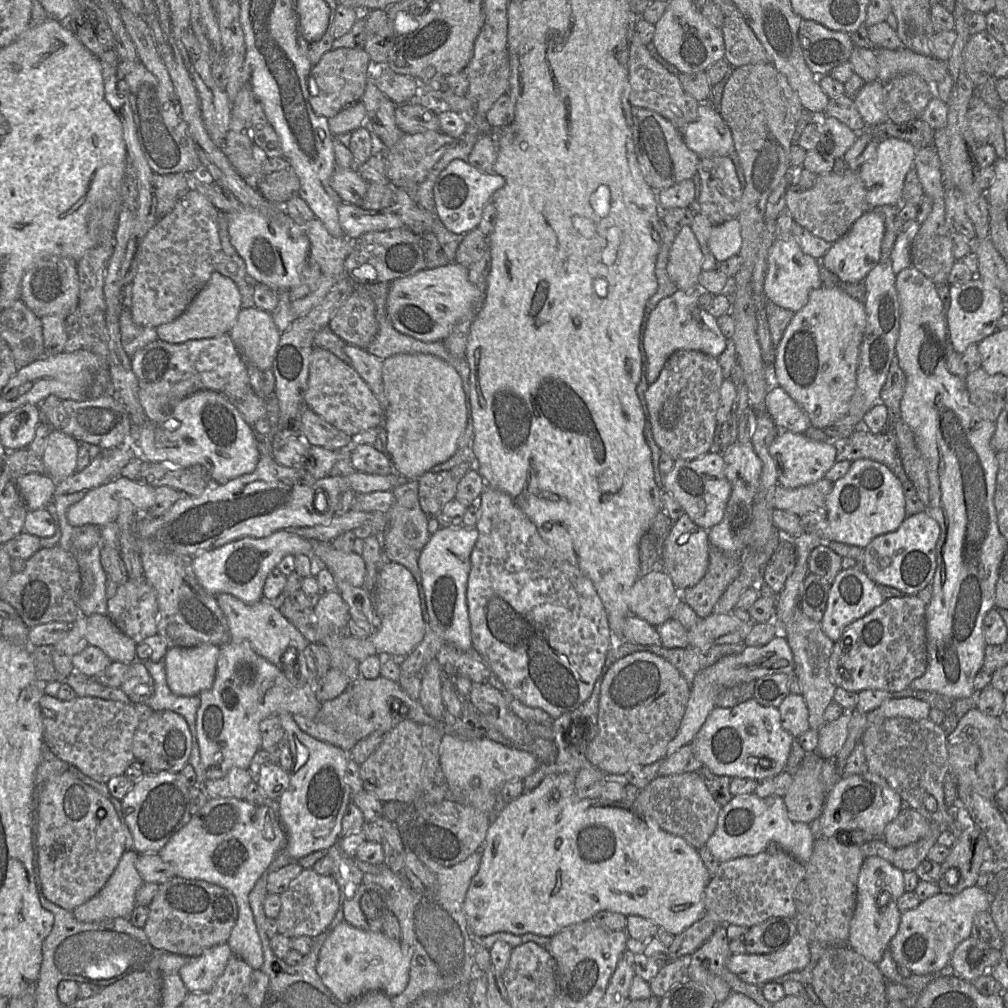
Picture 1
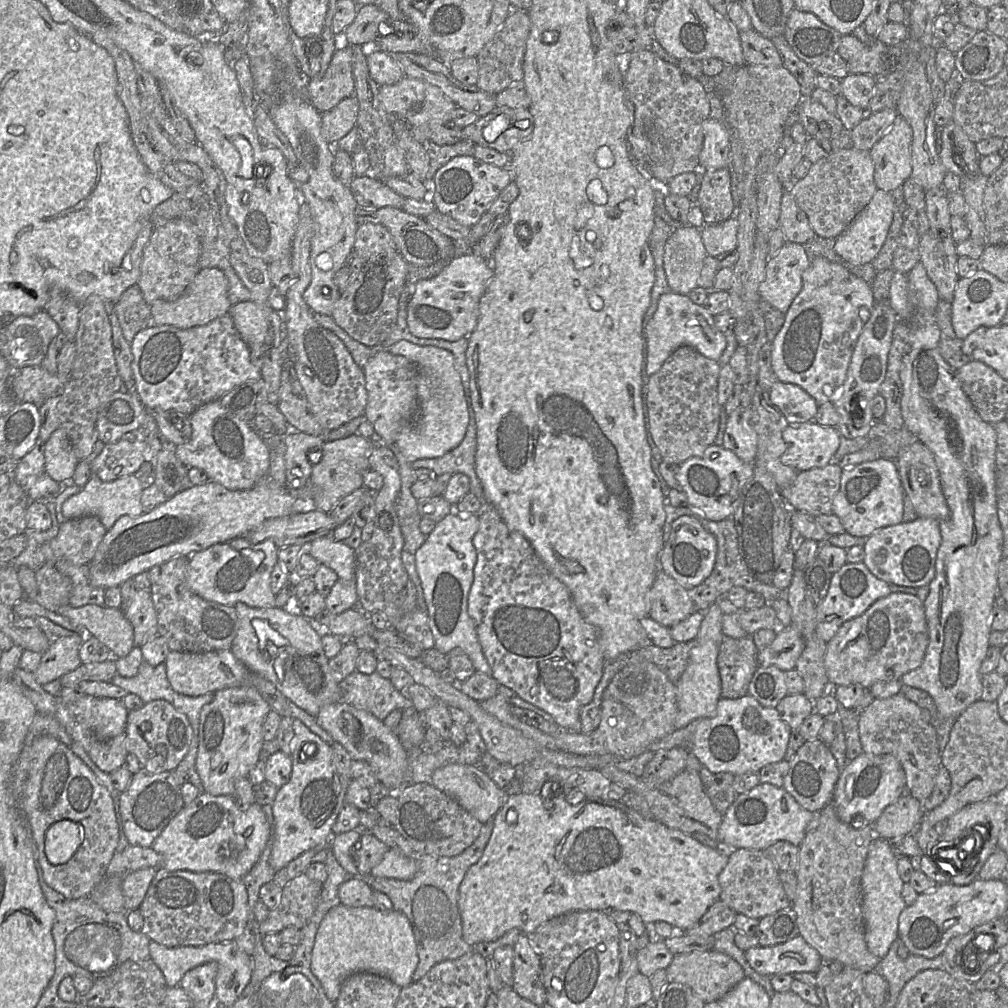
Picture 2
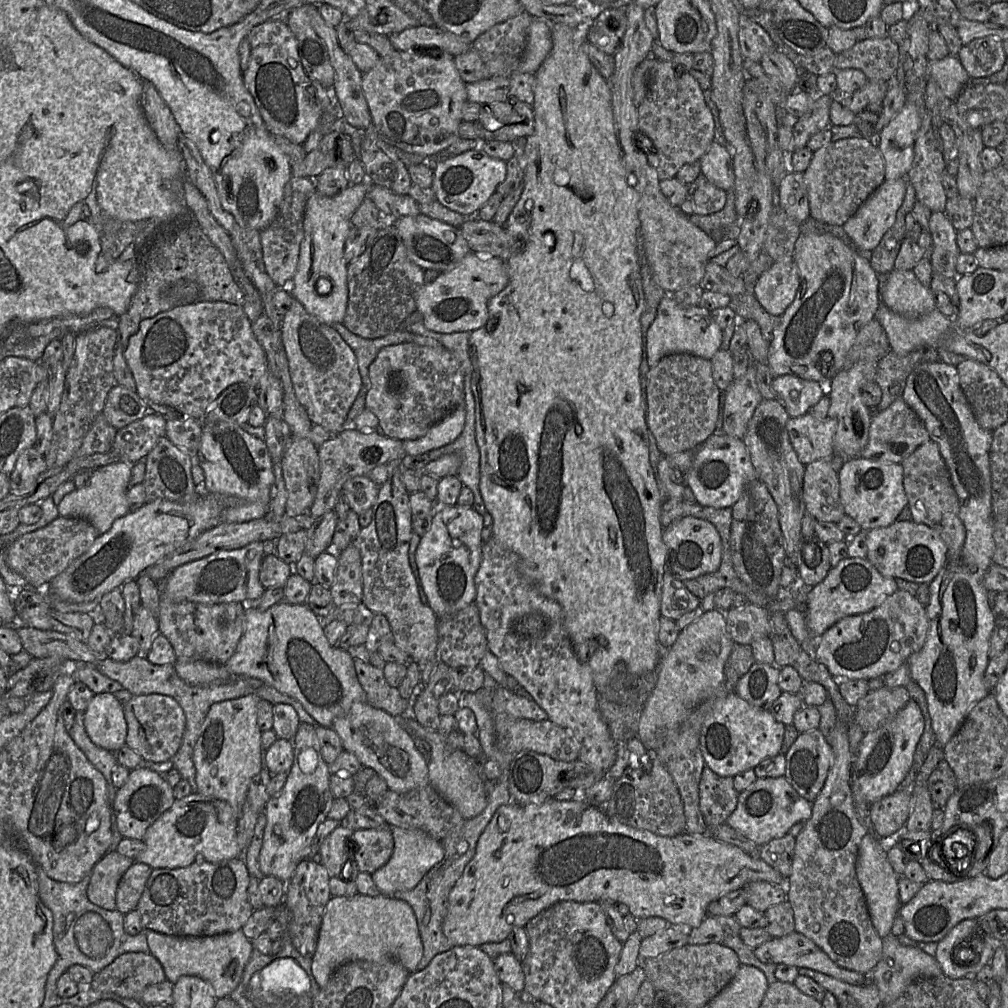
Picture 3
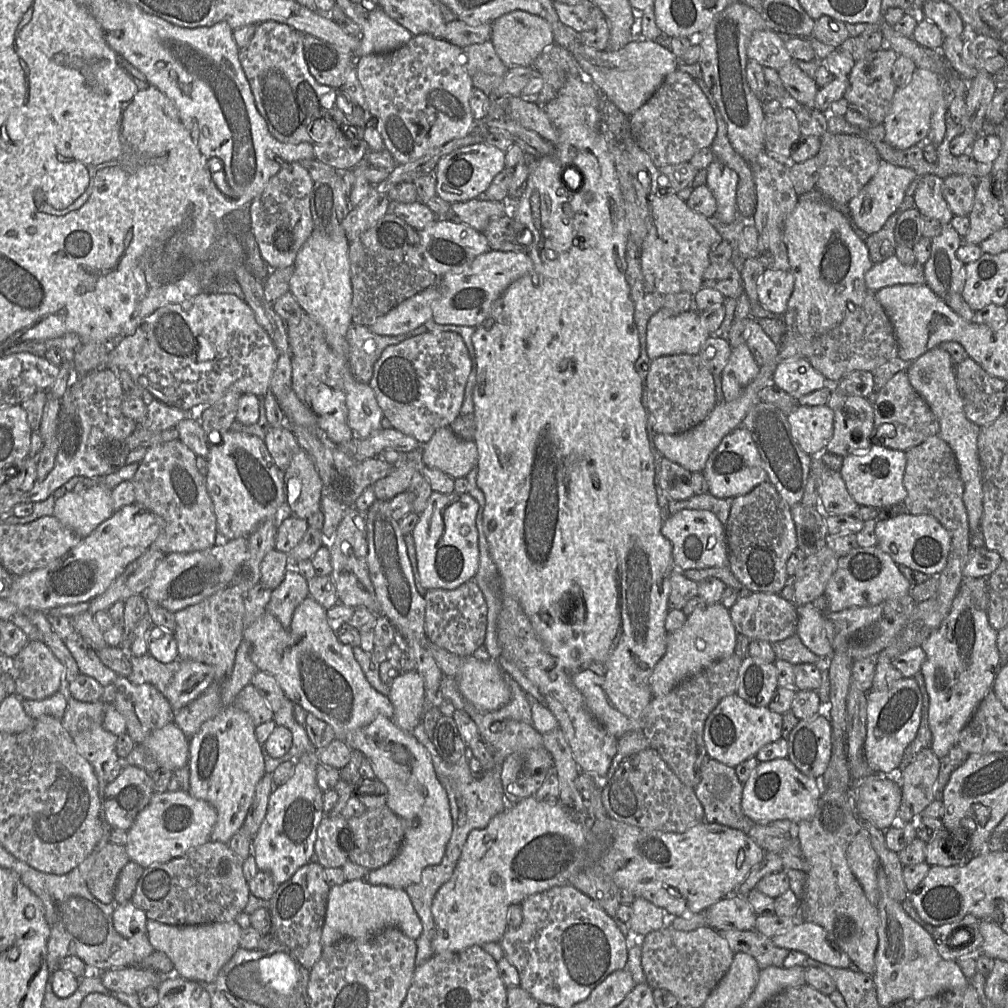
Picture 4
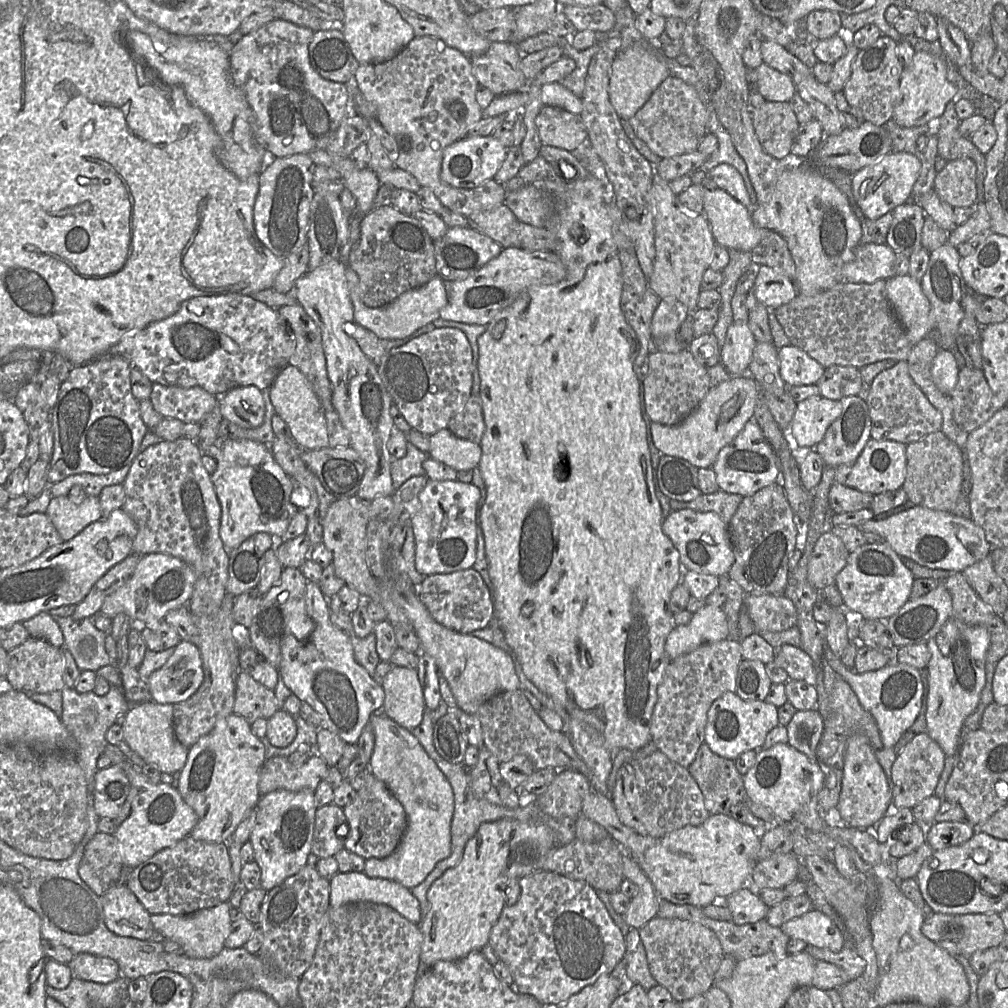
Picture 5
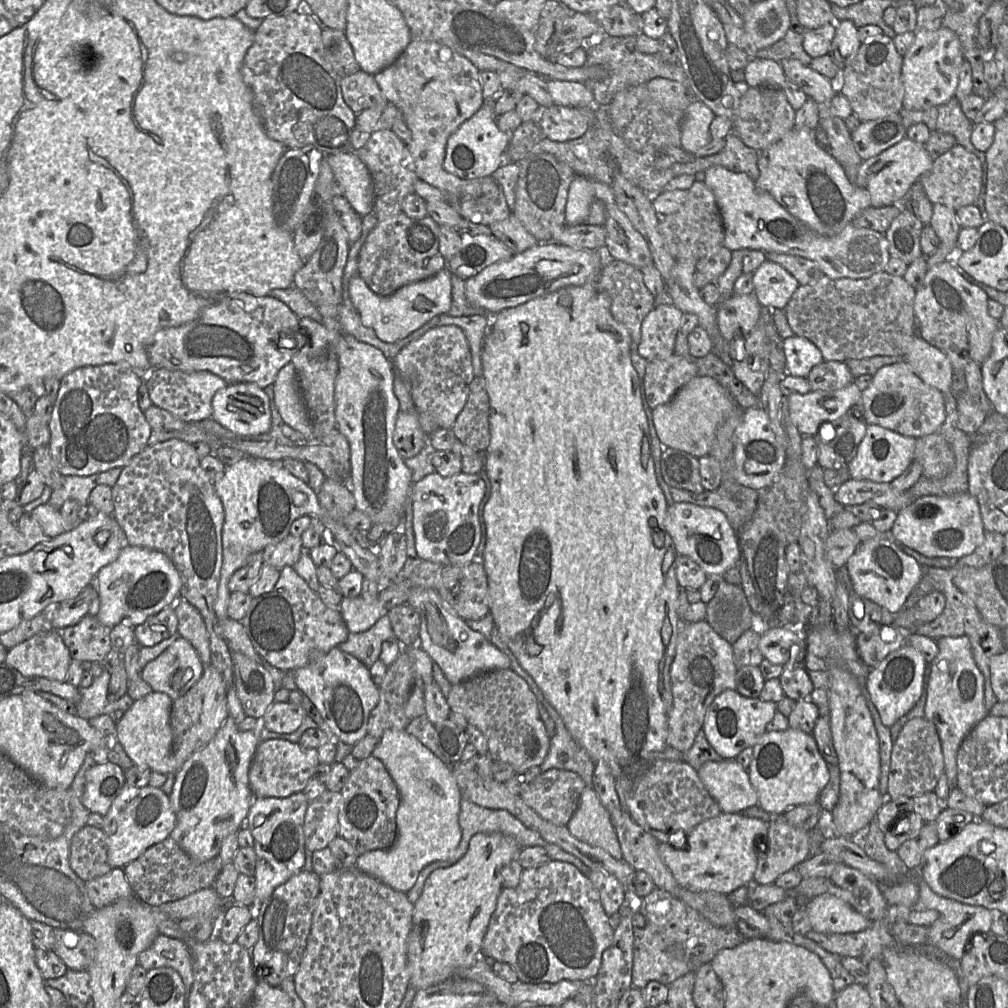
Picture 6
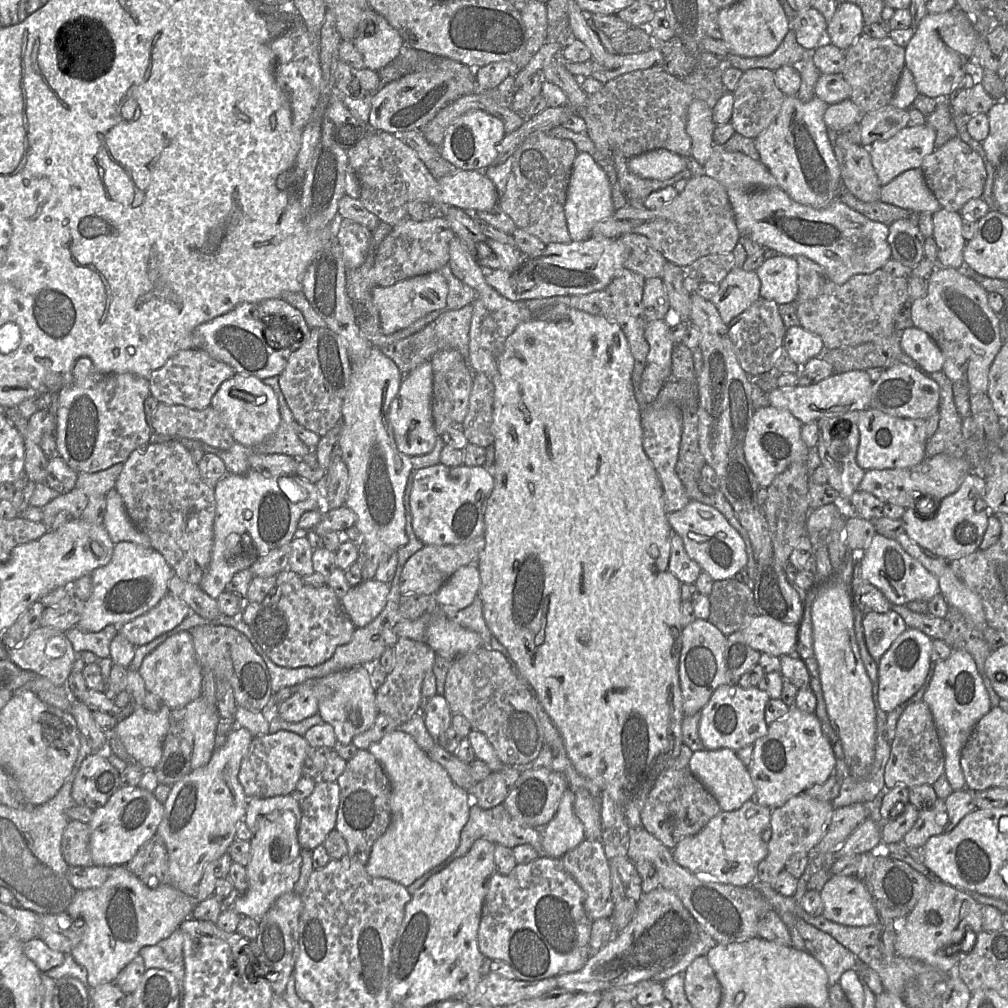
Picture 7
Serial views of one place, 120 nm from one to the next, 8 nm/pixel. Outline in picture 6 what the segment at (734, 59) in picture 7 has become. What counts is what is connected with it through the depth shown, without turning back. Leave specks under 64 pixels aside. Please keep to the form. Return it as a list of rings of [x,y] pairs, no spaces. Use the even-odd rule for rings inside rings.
[[[789,28],[785,36],[768,48],[761,50],[745,50],[749,61],[752,59],[771,59],[780,63],[784,59],[795,59],[810,66],[812,57],[803,47],[803,34]]]

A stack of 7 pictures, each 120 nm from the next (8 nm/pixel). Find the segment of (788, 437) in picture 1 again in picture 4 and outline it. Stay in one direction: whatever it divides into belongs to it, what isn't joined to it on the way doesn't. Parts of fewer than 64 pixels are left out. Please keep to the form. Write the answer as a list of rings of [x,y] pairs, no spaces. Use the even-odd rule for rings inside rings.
[[[827,405],[800,406],[788,416],[792,437],[811,457],[822,453],[833,436],[834,412]]]

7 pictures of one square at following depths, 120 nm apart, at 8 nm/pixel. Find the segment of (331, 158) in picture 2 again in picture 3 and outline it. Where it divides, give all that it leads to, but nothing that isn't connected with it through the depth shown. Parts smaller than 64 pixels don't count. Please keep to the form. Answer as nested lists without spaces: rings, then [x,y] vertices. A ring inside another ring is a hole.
[[[366,178],[341,193],[327,197],[316,191],[306,203],[304,238],[300,245],[299,260],[292,282],[287,285],[291,295],[320,321],[332,326],[344,321],[348,304],[348,264],[345,244],[352,226],[351,218],[367,197],[373,182]]]

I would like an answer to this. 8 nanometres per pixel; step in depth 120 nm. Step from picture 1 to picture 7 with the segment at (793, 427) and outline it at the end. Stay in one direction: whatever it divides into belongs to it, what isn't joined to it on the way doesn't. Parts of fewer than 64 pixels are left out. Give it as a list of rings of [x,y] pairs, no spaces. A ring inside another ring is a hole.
[[[799,326],[786,329],[783,348],[790,359],[802,367],[809,360],[818,357],[824,350],[821,338]]]

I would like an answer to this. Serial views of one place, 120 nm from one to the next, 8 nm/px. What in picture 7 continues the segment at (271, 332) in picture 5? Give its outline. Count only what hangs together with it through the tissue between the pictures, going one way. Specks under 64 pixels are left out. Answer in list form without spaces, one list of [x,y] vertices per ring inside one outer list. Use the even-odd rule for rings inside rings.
[[[273,298],[256,303],[240,304],[229,312],[199,325],[197,327],[197,348],[193,349],[204,349],[212,358],[231,366],[235,374],[251,375],[263,380],[273,376],[279,377],[291,354],[308,340],[310,330],[299,310],[281,298]],[[270,317],[281,317],[288,324],[295,325],[303,339],[283,349],[273,348],[264,337],[268,326],[278,323]]]

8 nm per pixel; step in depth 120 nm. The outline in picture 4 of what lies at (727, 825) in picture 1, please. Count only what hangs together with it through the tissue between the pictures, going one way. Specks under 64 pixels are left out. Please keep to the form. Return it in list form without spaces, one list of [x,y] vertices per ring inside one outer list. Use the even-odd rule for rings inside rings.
[[[787,757],[758,762],[743,785],[741,807],[755,824],[769,825],[781,819],[798,824],[814,817],[823,791],[823,775],[818,778],[806,776]]]

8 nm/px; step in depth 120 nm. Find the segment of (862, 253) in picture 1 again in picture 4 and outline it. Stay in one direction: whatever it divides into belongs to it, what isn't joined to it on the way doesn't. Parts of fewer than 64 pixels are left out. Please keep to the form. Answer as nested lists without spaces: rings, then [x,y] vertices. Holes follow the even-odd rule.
[[[882,160],[869,182],[860,192],[849,201],[848,205],[839,205],[837,208],[852,220],[857,228],[867,234],[873,234],[881,229],[886,220],[892,215],[903,201],[905,192],[911,182],[920,178],[915,171],[909,168],[893,165]]]

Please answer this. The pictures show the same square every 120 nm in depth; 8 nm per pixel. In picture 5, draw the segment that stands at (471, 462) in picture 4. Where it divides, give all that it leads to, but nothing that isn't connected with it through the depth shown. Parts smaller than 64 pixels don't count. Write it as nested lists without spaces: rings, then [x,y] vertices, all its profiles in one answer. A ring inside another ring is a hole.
[[[447,427],[430,435],[430,447],[427,454],[428,457],[459,472],[478,467],[482,449],[480,444],[457,437]]]

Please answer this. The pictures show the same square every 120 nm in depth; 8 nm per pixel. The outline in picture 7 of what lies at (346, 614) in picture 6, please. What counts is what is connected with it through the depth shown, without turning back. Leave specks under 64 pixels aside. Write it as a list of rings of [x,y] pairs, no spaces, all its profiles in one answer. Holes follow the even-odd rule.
[[[375,579],[351,587],[340,601],[356,628],[364,627],[375,619],[387,603],[390,583]]]

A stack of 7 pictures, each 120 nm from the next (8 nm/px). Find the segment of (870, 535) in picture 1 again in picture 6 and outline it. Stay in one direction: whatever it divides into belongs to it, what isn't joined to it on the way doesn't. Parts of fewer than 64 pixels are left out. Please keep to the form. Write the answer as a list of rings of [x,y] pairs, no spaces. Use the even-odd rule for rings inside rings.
[[[868,425],[865,436],[858,446],[857,454],[849,464],[848,475],[838,474],[834,470],[825,468],[824,482],[833,489],[849,479],[890,483],[899,477],[912,463],[916,441],[917,438],[901,435],[879,425]]]

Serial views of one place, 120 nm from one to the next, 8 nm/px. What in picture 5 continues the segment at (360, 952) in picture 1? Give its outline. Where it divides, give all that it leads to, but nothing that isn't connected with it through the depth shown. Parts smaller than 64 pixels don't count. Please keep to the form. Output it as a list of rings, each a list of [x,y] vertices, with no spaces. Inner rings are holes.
[[[364,872],[336,873],[330,880],[330,908],[339,907],[352,902],[385,904],[396,910],[412,923],[419,925],[421,921],[421,912],[417,898],[413,896],[409,888],[403,886],[401,883],[384,878],[372,878],[367,876]]]

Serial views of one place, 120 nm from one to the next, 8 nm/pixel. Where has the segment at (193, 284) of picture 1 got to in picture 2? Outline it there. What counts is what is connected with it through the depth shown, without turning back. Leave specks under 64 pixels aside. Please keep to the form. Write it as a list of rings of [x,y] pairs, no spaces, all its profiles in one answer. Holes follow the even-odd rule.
[[[174,219],[155,227],[144,249],[141,274],[137,286],[147,304],[158,299],[174,301],[179,298],[199,273],[200,240],[196,228],[189,221]]]

